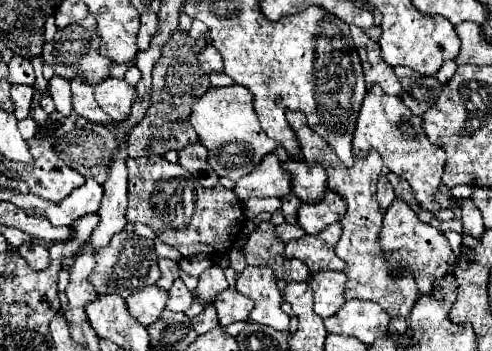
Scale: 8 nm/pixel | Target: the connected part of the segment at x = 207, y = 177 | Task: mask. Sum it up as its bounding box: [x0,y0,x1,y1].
[178,142,218,188]

